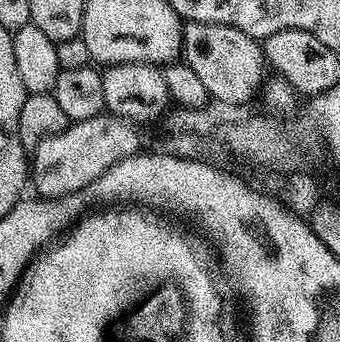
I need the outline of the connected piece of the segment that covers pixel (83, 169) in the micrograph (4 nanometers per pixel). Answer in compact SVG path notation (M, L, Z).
M104 111L92 119L73 122L67 129L60 131L60 135L48 135L48 139L35 147L28 161L28 177L32 189L42 199L83 192L96 179L100 179L108 167L138 154L143 148L138 129L135 122Z

